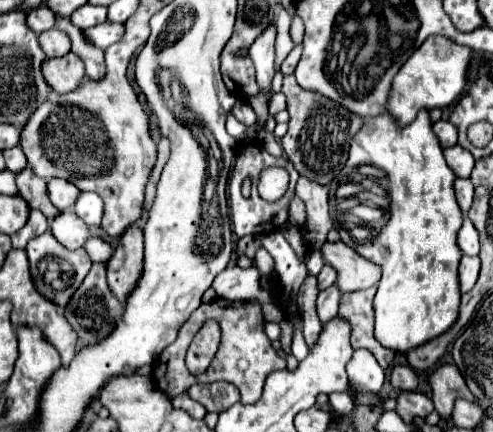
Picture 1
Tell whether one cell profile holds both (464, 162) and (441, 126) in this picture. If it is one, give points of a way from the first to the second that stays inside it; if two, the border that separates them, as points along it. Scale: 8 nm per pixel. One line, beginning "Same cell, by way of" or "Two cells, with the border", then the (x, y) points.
Two cells, with the border (443, 149), (453, 147), (457, 144)

